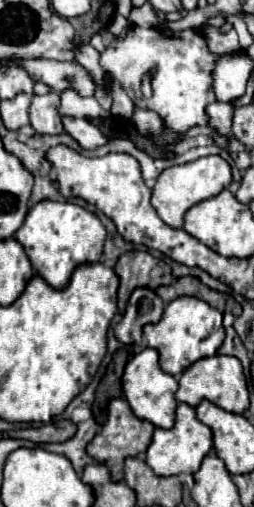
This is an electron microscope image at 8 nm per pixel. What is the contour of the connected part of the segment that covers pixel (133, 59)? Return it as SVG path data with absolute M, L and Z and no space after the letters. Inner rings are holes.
M130 26L122 36L114 36L112 42L100 52L100 68L106 78L120 82L134 104L156 110L164 124L174 132L186 132L192 126L206 126L208 118L204 108L214 98L212 72L218 56L210 52L206 38L200 30L172 32L168 28L138 28ZM156 68L156 80L152 80L152 96L136 98L136 74Z

